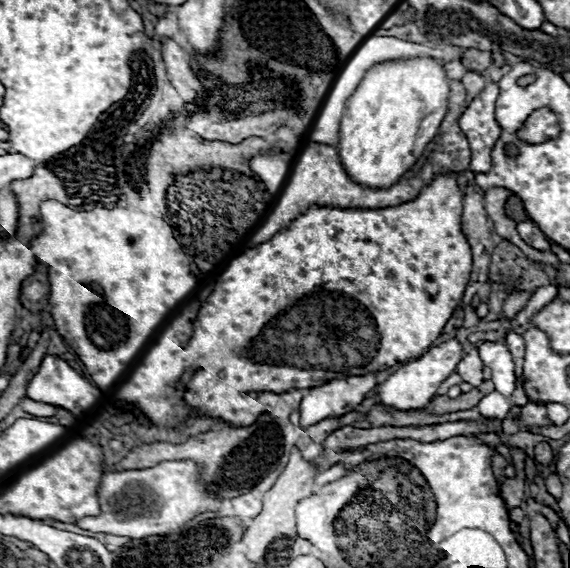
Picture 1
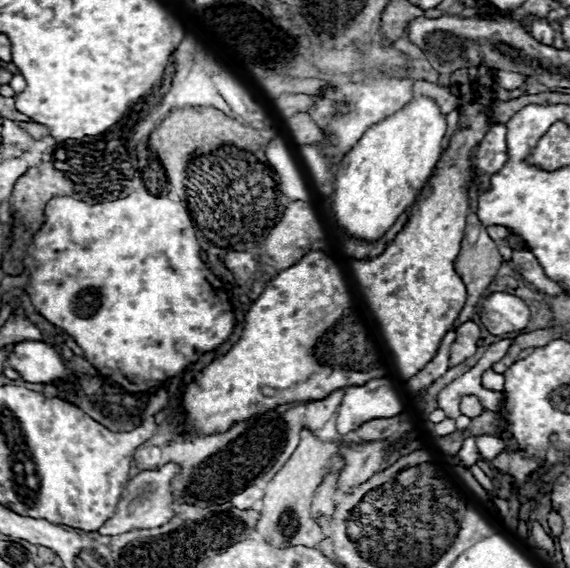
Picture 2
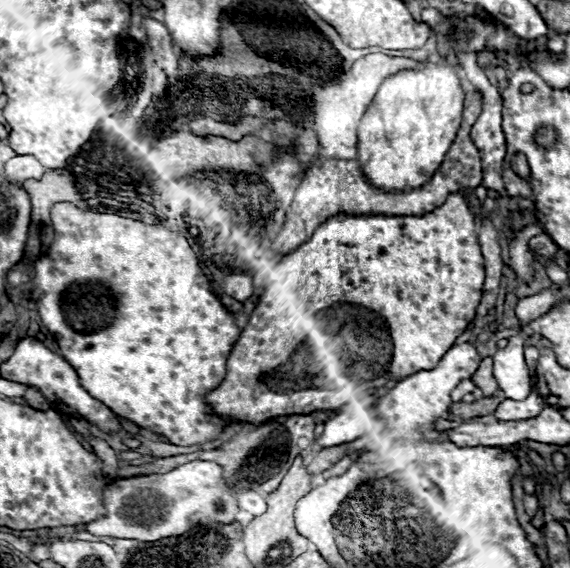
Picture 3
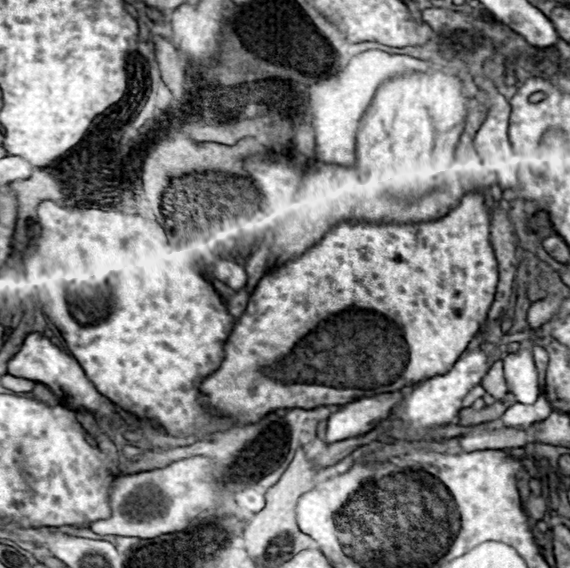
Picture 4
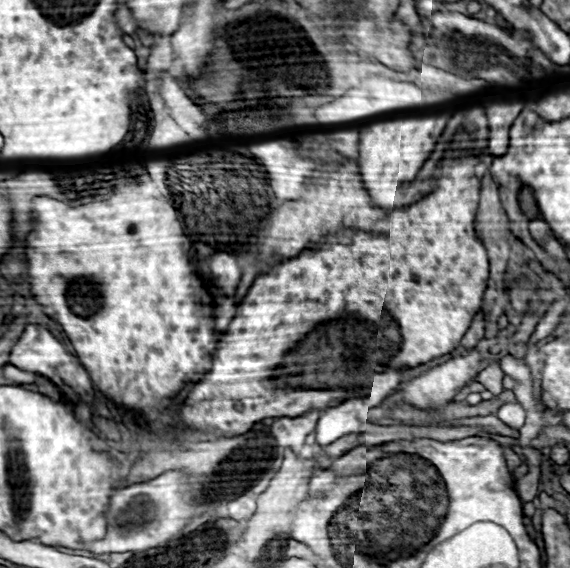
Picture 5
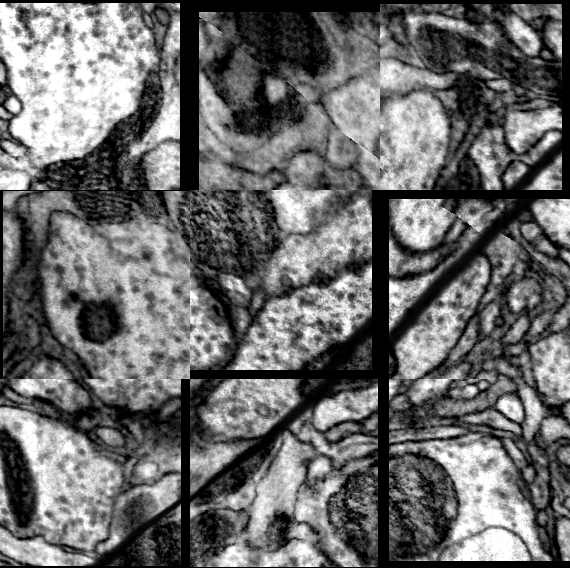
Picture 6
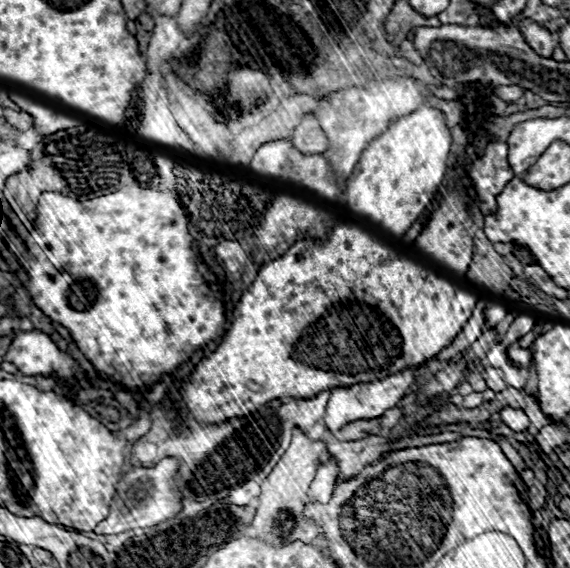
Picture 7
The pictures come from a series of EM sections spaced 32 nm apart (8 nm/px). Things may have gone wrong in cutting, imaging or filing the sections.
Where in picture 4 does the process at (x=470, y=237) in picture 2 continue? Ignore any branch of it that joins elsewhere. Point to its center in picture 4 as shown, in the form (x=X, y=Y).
(x=504, y=243)

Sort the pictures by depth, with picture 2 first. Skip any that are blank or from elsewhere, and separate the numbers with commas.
2, 7, 6, 5, 1, 4, 3

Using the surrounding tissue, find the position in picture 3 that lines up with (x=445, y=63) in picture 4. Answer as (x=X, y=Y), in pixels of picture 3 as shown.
(x=441, y=61)

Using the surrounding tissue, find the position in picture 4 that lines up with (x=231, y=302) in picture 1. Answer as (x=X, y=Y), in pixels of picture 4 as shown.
(x=263, y=323)

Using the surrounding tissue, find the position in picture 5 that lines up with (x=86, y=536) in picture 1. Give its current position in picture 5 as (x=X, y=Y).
(x=93, y=557)

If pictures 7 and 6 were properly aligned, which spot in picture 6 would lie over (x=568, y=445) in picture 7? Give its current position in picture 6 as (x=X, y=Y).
(x=568, y=441)

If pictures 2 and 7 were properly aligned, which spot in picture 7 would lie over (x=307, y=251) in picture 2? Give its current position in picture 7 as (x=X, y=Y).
(x=294, y=243)

